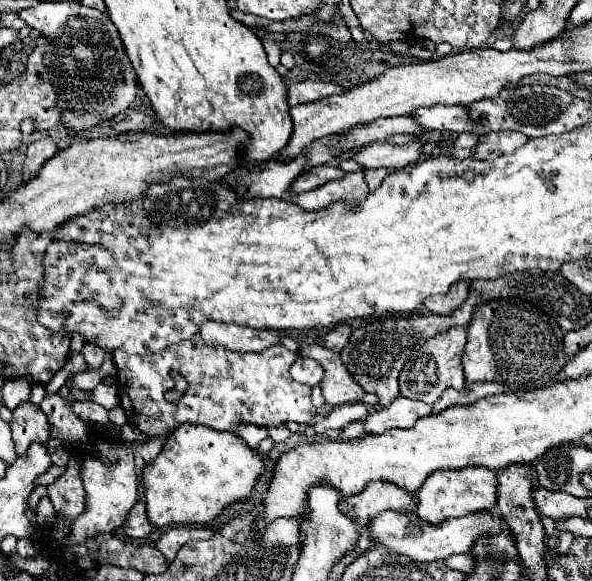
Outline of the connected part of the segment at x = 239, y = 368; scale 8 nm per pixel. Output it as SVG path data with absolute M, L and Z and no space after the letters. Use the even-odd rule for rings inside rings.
M194 335L192 339L170 345L166 351L146 357L126 355L124 351L114 351L112 355L118 367L118 395L122 395L120 403L128 421L150 439L166 435L182 423L202 423L218 431L232 431L236 423L270 427L296 421L312 425L316 415L310 401L310 387L296 383L288 373L298 355L288 351L284 345L274 345L260 353L236 353L220 345L206 345L200 335ZM172 371L180 373L188 381L188 389L176 405L164 401L164 393L174 389L170 377ZM156 423L162 423L164 427L158 427Z

